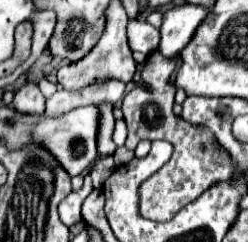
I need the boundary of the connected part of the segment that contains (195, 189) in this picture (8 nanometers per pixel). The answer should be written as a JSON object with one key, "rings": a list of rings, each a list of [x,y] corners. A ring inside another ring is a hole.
{"rings":[[[152,52],[144,64],[142,80],[150,88],[150,100],[138,94],[126,94],[122,100],[124,122],[128,126],[126,148],[134,150],[140,140],[166,140],[174,146],[174,154],[160,172],[145,180],[139,188],[139,211],[144,218],[154,222],[172,220],[186,204],[196,200],[210,186],[226,180],[226,170],[232,170],[232,158],[218,144],[214,134],[204,126],[194,126],[172,112],[176,88],[172,86],[172,72],[176,70],[174,58],[160,58]]]}

